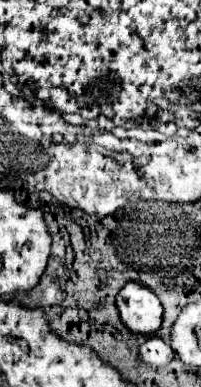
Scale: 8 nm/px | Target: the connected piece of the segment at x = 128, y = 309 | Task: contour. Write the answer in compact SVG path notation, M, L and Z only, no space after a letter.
M129 282L117 294L117 308L121 322L135 334L151 336L161 328L163 306L159 298L145 286Z

